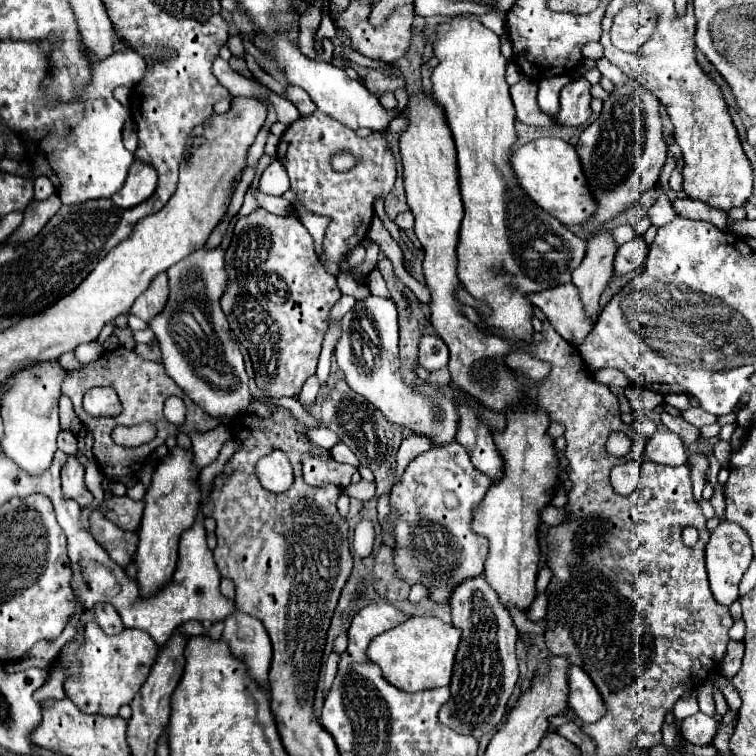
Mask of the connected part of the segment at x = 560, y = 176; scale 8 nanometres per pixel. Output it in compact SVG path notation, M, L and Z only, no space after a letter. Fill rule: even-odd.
M539 138L513 152L511 166L519 178L519 186L537 202L543 210L559 218L565 226L575 226L587 222L597 212L597 200L593 198L589 184L585 180L579 154L575 146L559 138Z

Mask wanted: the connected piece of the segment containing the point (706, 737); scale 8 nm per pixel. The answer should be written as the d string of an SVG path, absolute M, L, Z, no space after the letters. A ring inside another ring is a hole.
M697 712L683 720L681 734L687 742L695 746L707 746L713 742L713 736L717 732L717 720L713 716L707 716L703 712Z

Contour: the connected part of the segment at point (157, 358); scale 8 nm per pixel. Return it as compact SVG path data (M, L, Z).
M137 344L135 346L135 352L147 360L153 360L153 362L161 362L161 350L157 344L153 346L145 346L145 344Z

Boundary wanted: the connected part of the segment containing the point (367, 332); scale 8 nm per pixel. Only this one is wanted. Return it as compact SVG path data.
M369 296L367 300L357 302L343 316L343 336L335 348L337 364L345 374L347 384L353 392L369 400L385 420L409 428L419 436L425 436L433 446L447 446L455 442L459 430L457 406L447 398L435 384L423 384L423 394L403 382L399 370L399 326L397 326L397 308L393 300Z

